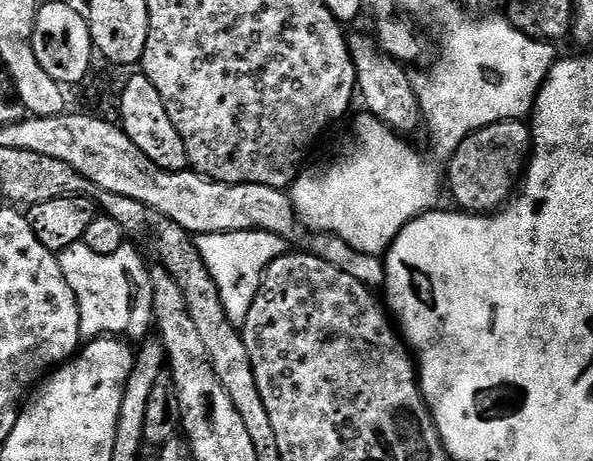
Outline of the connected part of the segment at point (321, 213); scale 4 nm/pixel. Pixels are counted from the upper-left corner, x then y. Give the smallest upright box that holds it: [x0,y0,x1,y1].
[289,113,441,256]

